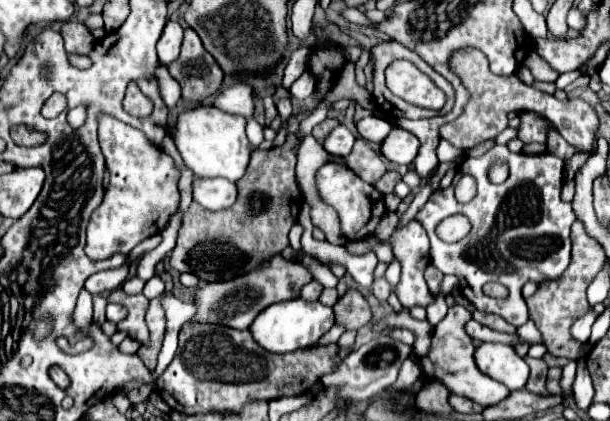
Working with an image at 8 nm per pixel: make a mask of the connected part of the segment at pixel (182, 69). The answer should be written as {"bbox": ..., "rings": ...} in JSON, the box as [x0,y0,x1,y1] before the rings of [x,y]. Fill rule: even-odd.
{"bbox":[168,28,224,102],"rings":[[[186,28],[182,52],[178,60],[168,66],[168,70],[180,84],[182,98],[192,102],[200,102],[212,96],[224,80],[224,72],[220,70],[218,62],[206,52],[192,28]]]}

